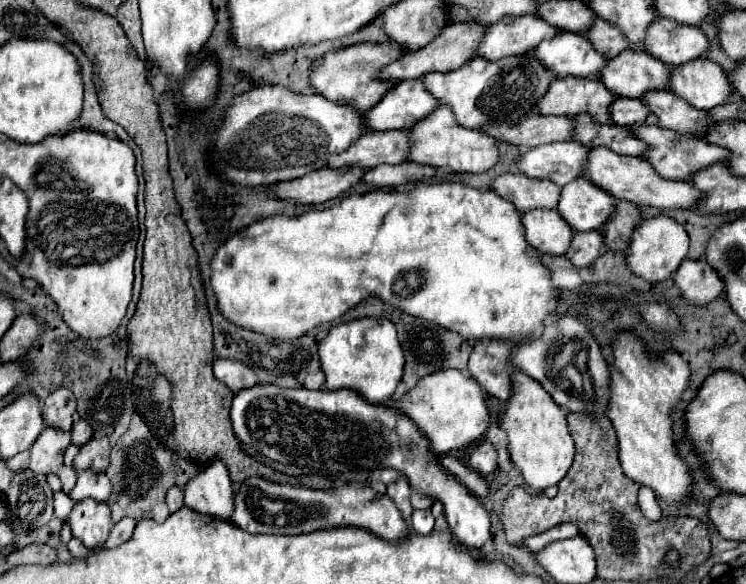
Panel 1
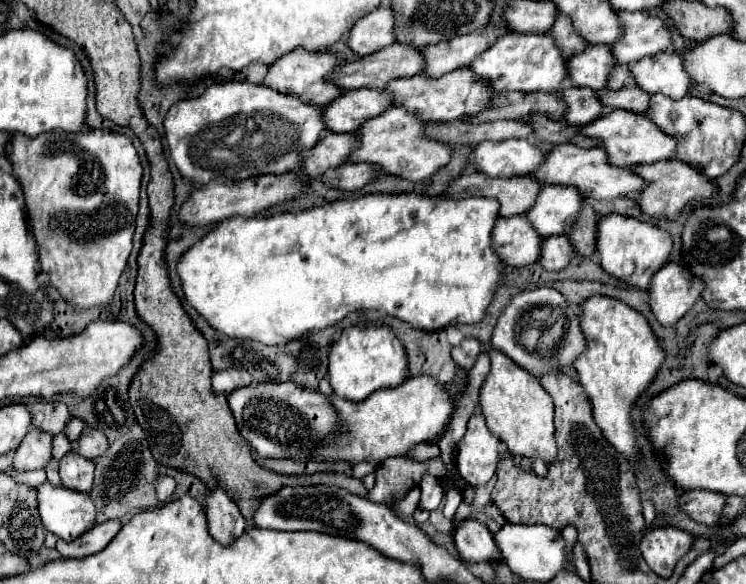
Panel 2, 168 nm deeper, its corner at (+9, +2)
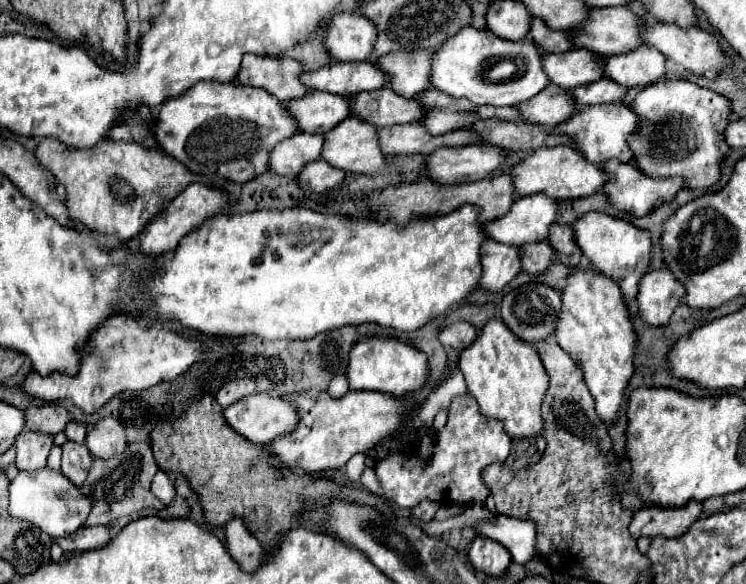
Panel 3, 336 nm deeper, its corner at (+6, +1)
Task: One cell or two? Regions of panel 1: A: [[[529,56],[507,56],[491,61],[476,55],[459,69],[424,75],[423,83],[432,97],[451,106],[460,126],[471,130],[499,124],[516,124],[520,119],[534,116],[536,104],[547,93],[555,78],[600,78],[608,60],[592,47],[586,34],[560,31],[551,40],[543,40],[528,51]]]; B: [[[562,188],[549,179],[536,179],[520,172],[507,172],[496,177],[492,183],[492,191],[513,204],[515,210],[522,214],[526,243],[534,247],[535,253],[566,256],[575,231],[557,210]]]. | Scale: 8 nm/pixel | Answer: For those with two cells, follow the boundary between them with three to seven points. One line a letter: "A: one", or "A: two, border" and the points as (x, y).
A: two, border (528, 56), (534, 57), (556, 77)
B: two, border (556, 208), (537, 207), (527, 210), (522, 214)

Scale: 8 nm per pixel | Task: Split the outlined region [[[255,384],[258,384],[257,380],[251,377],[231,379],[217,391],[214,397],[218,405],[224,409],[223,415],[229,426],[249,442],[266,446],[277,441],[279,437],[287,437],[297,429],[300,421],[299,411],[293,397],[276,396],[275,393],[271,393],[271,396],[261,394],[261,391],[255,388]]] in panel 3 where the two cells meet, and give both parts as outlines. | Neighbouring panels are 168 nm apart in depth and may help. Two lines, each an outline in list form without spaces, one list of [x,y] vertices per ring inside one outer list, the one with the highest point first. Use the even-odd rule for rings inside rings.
[[[251,377],[231,379],[217,391],[214,397],[217,399],[218,405],[225,409],[241,398],[256,394],[258,388],[255,388],[255,384],[258,384],[257,380],[251,379]]]
[[[261,391],[234,402],[233,405],[224,409],[223,415],[225,415],[225,421],[237,433],[244,436],[249,442],[264,446],[277,441],[279,437],[287,437],[288,434],[292,434],[300,421],[299,411],[297,411],[293,397],[276,396],[275,393],[271,393],[269,396],[269,394],[261,394]]]

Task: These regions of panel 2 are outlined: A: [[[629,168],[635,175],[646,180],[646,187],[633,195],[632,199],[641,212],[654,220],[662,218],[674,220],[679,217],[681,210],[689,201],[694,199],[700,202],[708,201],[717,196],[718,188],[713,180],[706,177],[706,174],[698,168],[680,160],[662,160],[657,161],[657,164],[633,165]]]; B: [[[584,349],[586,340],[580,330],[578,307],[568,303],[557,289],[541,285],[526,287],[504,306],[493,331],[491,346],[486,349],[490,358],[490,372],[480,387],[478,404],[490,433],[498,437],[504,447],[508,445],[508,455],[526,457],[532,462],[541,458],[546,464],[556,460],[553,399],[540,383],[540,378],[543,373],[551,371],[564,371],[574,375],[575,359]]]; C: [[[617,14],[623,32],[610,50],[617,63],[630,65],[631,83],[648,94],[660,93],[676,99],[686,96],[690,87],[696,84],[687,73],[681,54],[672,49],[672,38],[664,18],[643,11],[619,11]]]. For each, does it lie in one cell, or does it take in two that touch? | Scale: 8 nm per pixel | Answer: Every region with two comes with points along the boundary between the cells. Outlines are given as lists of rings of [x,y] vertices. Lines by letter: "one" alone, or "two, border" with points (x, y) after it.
A: one
B: two, border (490, 347), (498, 348), (539, 379)
C: two, border (671, 49), (643, 56), (630, 65)

